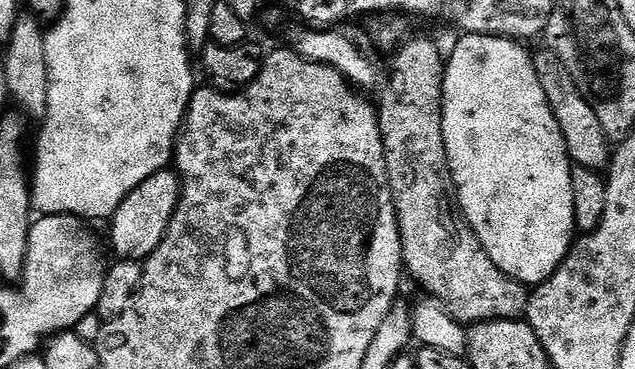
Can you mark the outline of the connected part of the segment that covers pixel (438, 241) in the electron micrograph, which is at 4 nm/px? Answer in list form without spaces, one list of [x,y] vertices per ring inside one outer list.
[[[408,37],[398,47],[391,62],[391,83],[383,90],[377,101],[381,140],[385,148],[385,164],[389,184],[395,201],[395,214],[399,218],[399,235],[403,249],[403,265],[406,273],[442,306],[452,318],[464,324],[491,322],[495,318],[522,319],[527,313],[528,287],[515,282],[501,272],[485,252],[481,240],[463,217],[459,207],[459,196],[455,192],[455,181],[445,148],[443,131],[443,72],[445,54],[431,38]]]

